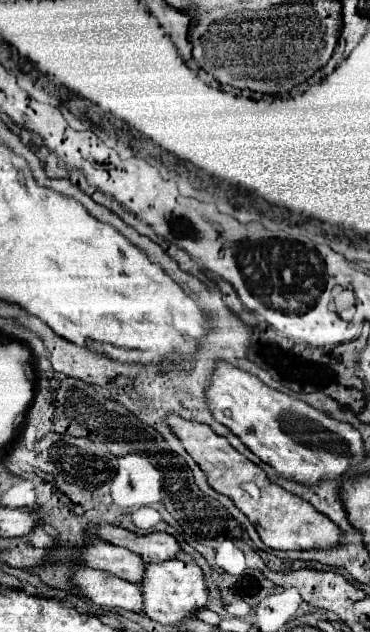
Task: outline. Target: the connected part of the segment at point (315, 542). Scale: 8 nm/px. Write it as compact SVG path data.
M176 414L168 416L168 424L174 430L174 434L182 440L186 452L198 462L198 466L202 468L202 472L208 476L208 484L234 500L234 504L238 506L238 510L242 510L248 520L254 524L256 532L260 534L260 540L276 550L328 550L330 546L338 546L342 540L342 530L338 530L338 526L334 526L334 522L330 522L324 514L320 514L318 510L314 510L306 500L286 492L284 488L280 488L278 484L270 482L268 476L264 474L264 470L260 466L256 466L254 462L250 462L246 456L242 456L234 446L230 446L230 442L218 434L212 432L210 426L200 424L200 422L186 422Z

